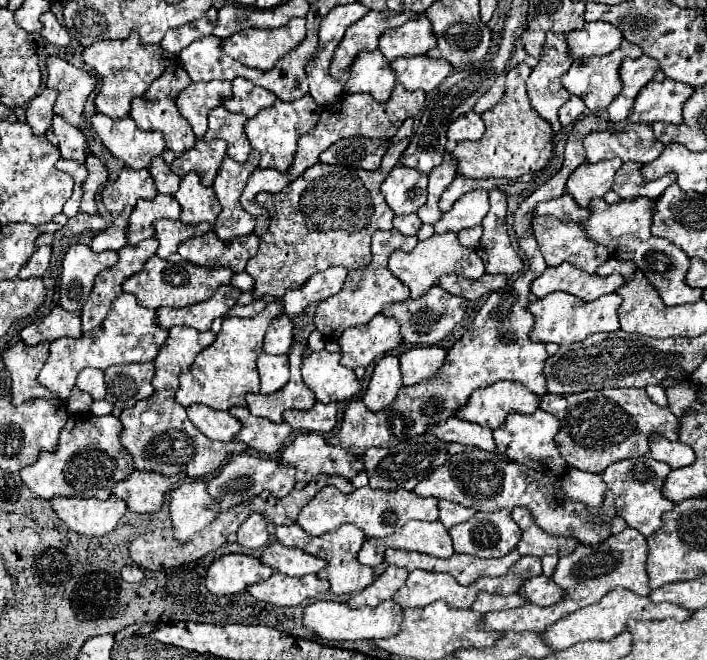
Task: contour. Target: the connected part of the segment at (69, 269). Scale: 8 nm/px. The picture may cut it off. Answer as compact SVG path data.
M73 245L63 259L63 271L59 281L61 307L79 315L81 307L91 295L97 273L115 263L117 263L115 251L93 253L87 245Z

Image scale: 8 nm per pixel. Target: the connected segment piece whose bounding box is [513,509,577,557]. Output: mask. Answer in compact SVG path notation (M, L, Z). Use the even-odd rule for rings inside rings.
M525 509L513 511L513 521L523 531L523 537L521 537L517 546L517 551L521 555L535 555L535 557L557 555L557 557L565 557L577 547L577 541L571 539L571 537L555 537L555 535L549 535L549 533L537 529L535 523L533 523L533 517Z

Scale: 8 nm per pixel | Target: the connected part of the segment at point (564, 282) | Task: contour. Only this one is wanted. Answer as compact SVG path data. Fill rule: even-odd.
M561 263L557 267L547 267L543 275L531 283L531 293L535 297L545 297L553 291L565 291L581 297L583 301L595 301L601 295L613 293L617 287L621 287L621 283L621 275L589 275L569 263Z

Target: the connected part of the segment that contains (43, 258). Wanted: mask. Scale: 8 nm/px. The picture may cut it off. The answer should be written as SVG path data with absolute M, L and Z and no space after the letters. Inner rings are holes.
M39 247L35 249L35 253L31 255L31 259L25 263L25 267L21 267L19 277L21 279L29 279L29 277L43 277L43 273L47 271L51 261L51 247Z

